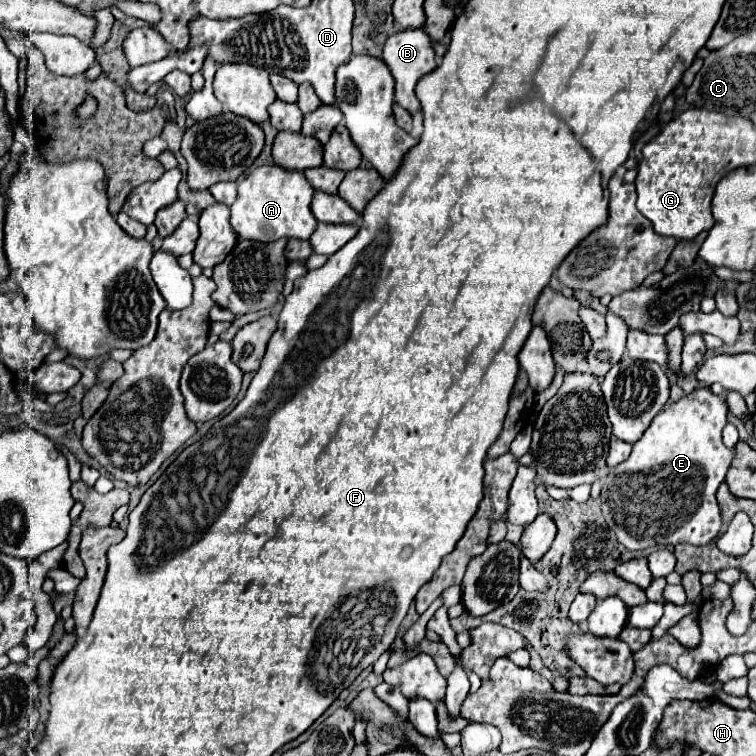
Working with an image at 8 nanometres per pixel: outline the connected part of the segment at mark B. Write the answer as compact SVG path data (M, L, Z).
M422 28L394 32L394 34L386 40L386 44L384 44L382 60L388 64L388 68L390 68L392 76L394 76L394 82L396 82L396 88L394 88L394 102L400 104L402 108L406 108L410 114L420 112L420 102L416 100L414 88L416 88L416 84L418 84L418 80L420 80L422 76L426 76L428 72L432 72L432 70L436 68L436 62L434 62L434 48L432 48L430 36L428 36Z

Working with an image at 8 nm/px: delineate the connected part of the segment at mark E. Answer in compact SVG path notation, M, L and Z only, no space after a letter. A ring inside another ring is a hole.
M706 384L696 386L690 394L656 414L644 436L632 446L632 454L628 456L628 460L612 468L602 484L602 516L606 524L616 532L620 544L624 544L628 550L644 550L652 546L662 548L666 544L674 546L678 542L702 546L718 536L722 520L720 508L716 504L716 490L724 482L724 476L734 456L732 450L728 450L720 440L720 432L724 424L728 424L726 416L726 392L716 396Z

